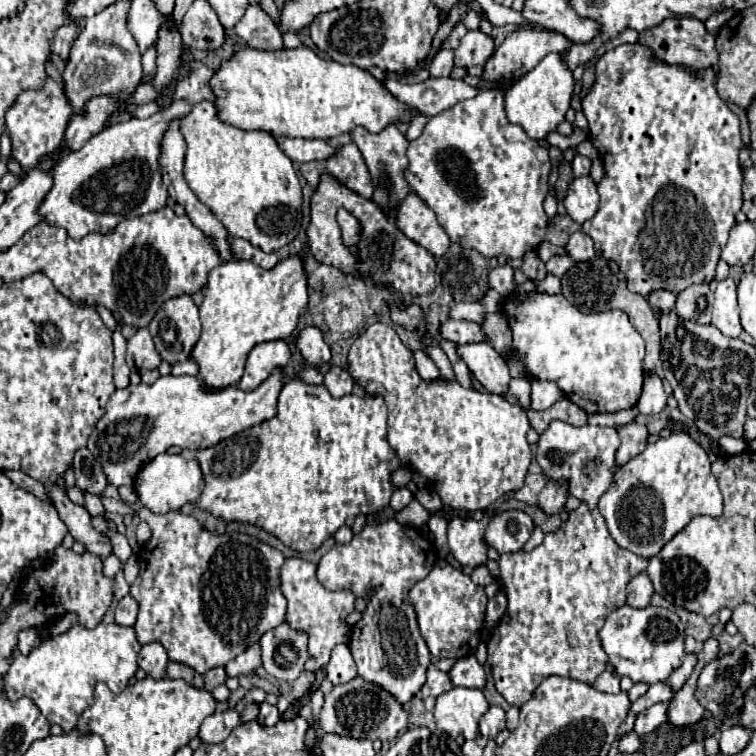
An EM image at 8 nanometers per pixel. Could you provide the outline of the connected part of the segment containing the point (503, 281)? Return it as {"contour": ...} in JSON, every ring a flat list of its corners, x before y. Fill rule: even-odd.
{"contour":[[509,264,497,266,489,272,489,286,499,292,501,296,509,296,515,290,515,280,513,280,513,268]]}

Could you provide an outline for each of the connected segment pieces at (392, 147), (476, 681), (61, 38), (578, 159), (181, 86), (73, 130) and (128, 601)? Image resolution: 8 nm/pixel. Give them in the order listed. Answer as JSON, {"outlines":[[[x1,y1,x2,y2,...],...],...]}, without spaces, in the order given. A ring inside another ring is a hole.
{"outlines":[[[389,124,385,126,381,132,373,134,361,126,357,126,353,132,351,132,351,138,353,142,357,144,357,148,361,150,363,158,365,158,365,164,369,168,369,174,371,174,371,182,373,182,373,196,371,200,381,208,381,212,389,218,389,222,395,222,395,212,397,212,397,206,405,200,407,194,411,194,413,190,409,188,409,184,405,186,405,178,403,178,403,172,405,172,405,166,409,164,407,160,407,146,409,146,409,140,399,132,399,128,395,124]],[[465,656,459,658,453,668,449,670,449,678,453,686,463,686,463,688,477,688,483,690,485,686,485,670,483,666,475,660,475,656]],[[75,22,69,24,69,26,61,26,61,28,55,32,55,36,53,36,51,52,53,52,55,56,61,56,63,60,67,60,69,48,71,48,73,40,77,38,77,34,79,34,79,28,77,28]],[[577,154,571,166,573,166,573,174,575,174,575,176,587,176,587,174,589,174,589,168,591,168,591,160]],[[191,62,189,64,193,70,187,72,179,82,177,82,177,88,173,92,173,98,175,100,181,100,185,98,191,106,197,104,197,102,203,102,203,100,215,100,211,88,209,88,209,80,213,76,213,70,207,68,205,64,201,62]],[[109,96,91,98,85,106,85,114,71,118,61,146,67,146,69,148,67,152,79,150,91,136,95,136,105,128,107,118,117,110,119,110,119,104,115,98,109,98]],[[127,594,125,598,119,600,117,608,115,608,115,622,121,626,133,626,137,620,137,600]]]}

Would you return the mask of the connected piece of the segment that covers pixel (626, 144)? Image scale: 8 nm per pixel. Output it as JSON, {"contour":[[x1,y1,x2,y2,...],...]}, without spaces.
{"contour":[[641,42,635,44,621,44,611,50,607,50,603,56,595,62,595,82,589,88,589,92,583,96,583,112,589,120,589,140,599,150,605,176,599,182,599,194,601,204,597,214,583,224,583,232,587,232,595,240,595,250,601,252,603,258,617,262,619,270,625,274,629,290,649,296,653,290,669,290,673,294,679,294,681,290,693,286,693,284,709,284,715,278,715,266,719,262,721,248,727,242,727,236,731,228,735,226,735,214,741,210,743,198,741,198,741,184,743,184,743,170,739,166,739,150,741,150,741,134,739,134,739,118,729,110,729,106,717,96,715,90,715,70,693,70,683,64,667,64,661,58,653,54,651,48,643,46]]}

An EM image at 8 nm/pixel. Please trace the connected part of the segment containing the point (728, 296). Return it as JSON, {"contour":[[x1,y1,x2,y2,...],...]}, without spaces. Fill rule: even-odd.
{"contour":[[731,278,717,284,711,324,717,326,725,336,731,336,731,338,737,338,741,334,741,330,743,330,741,324,739,324,735,282]]}

